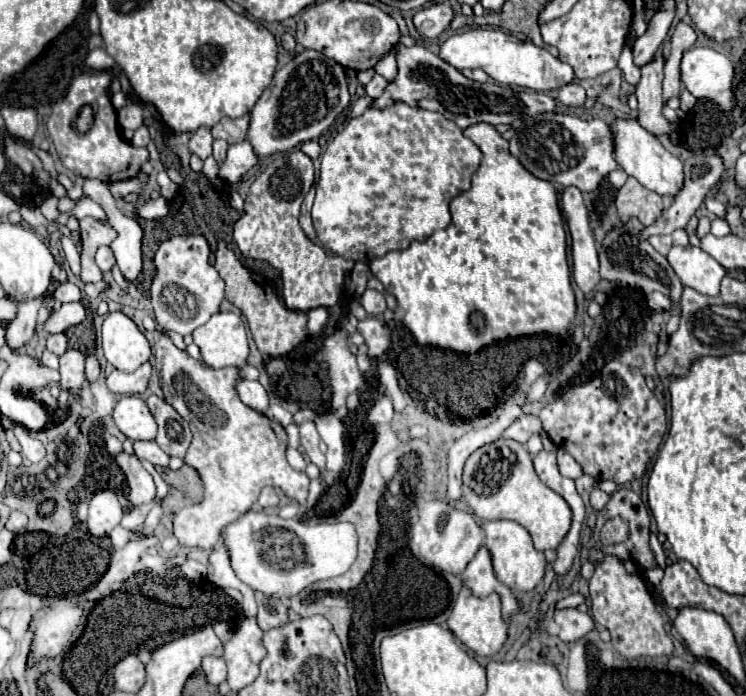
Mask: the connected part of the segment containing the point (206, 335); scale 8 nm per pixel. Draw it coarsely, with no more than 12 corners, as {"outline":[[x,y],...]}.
{"outline":[[235,312],[193,332],[211,368],[243,366],[249,342]]}

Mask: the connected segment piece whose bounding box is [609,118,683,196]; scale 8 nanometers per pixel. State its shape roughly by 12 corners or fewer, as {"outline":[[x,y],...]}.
{"outline":[[633,118],[609,124],[615,160],[645,188],[675,196],[683,164]]}

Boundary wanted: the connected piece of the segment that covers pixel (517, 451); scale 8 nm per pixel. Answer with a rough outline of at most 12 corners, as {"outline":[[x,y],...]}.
{"outline":[[515,440],[477,448],[463,500],[481,520],[513,520],[537,550],[571,526]]}

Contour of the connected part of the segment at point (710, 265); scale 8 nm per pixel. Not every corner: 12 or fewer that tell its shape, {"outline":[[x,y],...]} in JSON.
{"outline":[[673,246],[667,260],[685,286],[719,296],[729,274],[695,246]]}

